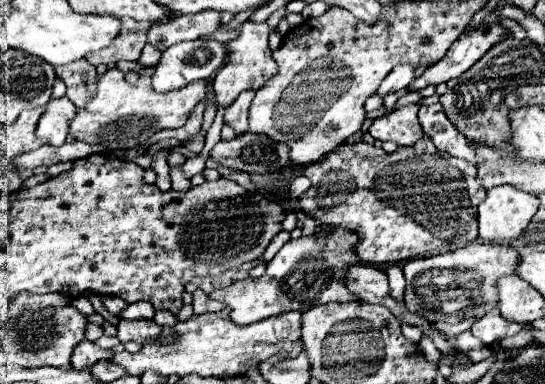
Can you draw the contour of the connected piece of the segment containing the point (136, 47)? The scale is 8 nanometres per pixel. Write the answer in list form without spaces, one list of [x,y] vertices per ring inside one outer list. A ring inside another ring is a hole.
[[[149,25],[139,27],[139,29],[121,29],[121,33],[113,39],[113,43],[107,49],[89,53],[87,59],[93,65],[99,65],[99,63],[111,65],[111,63],[117,63],[119,59],[137,61],[141,57],[141,49],[147,43],[147,29]]]

